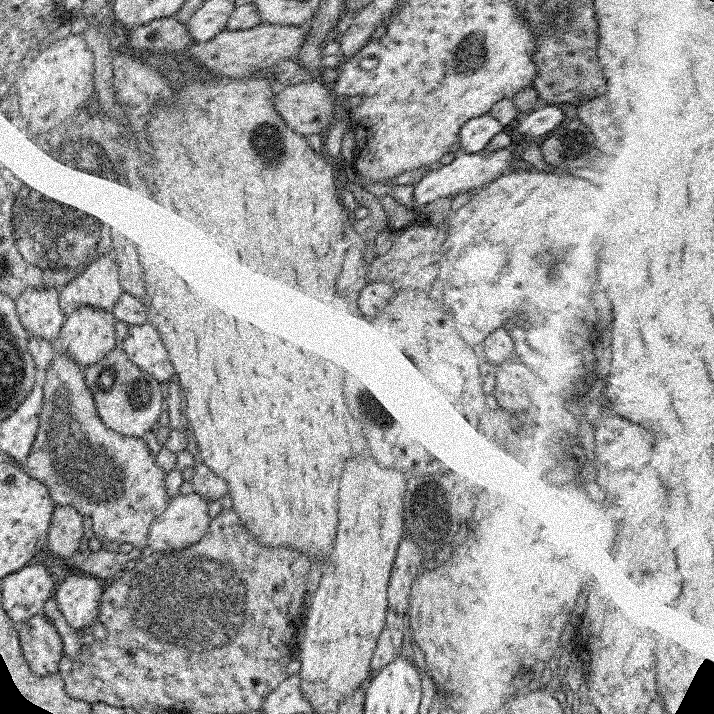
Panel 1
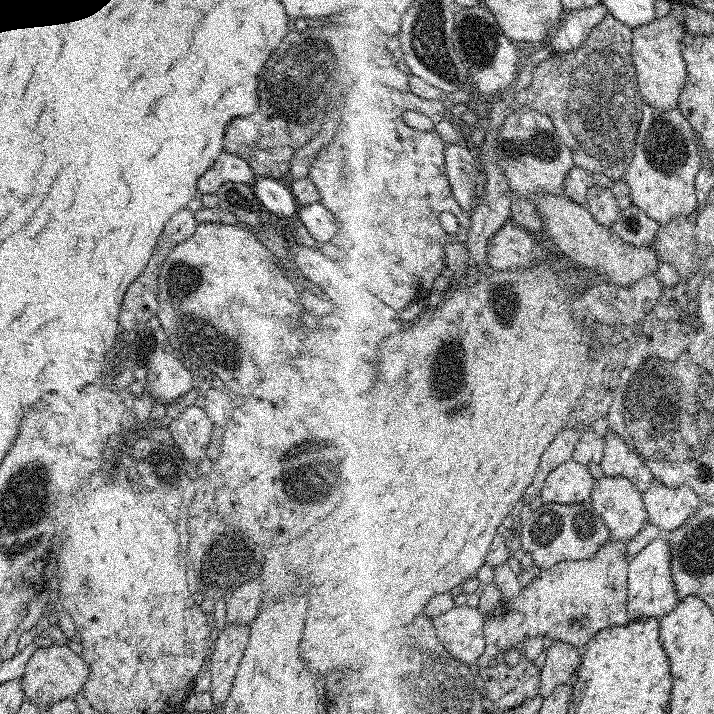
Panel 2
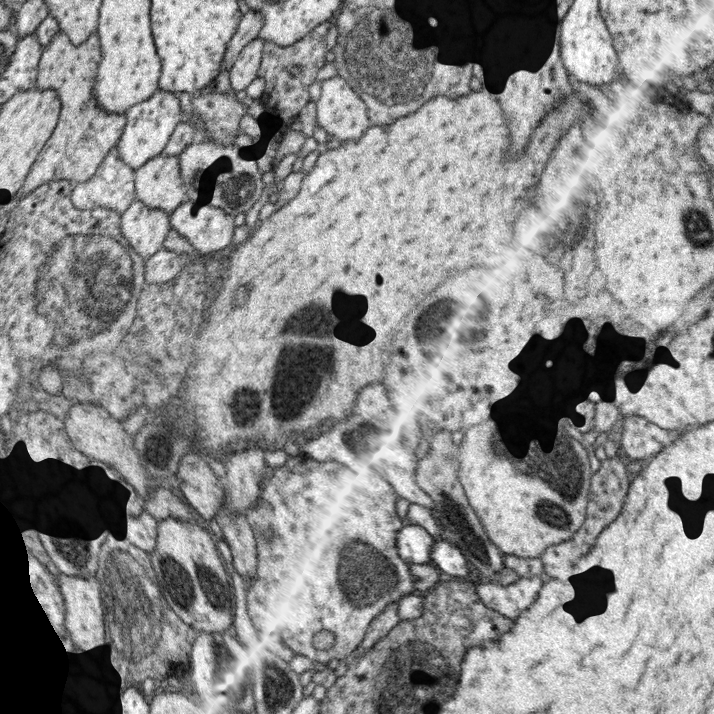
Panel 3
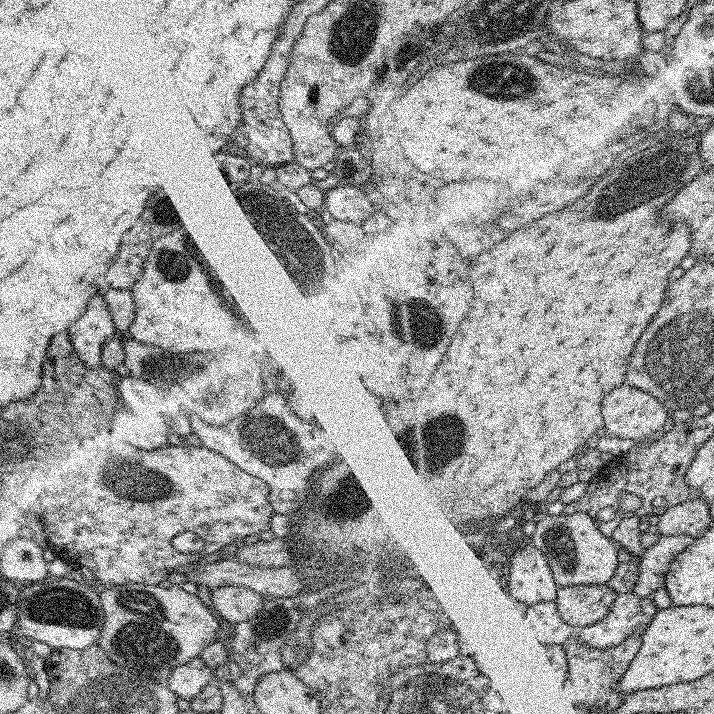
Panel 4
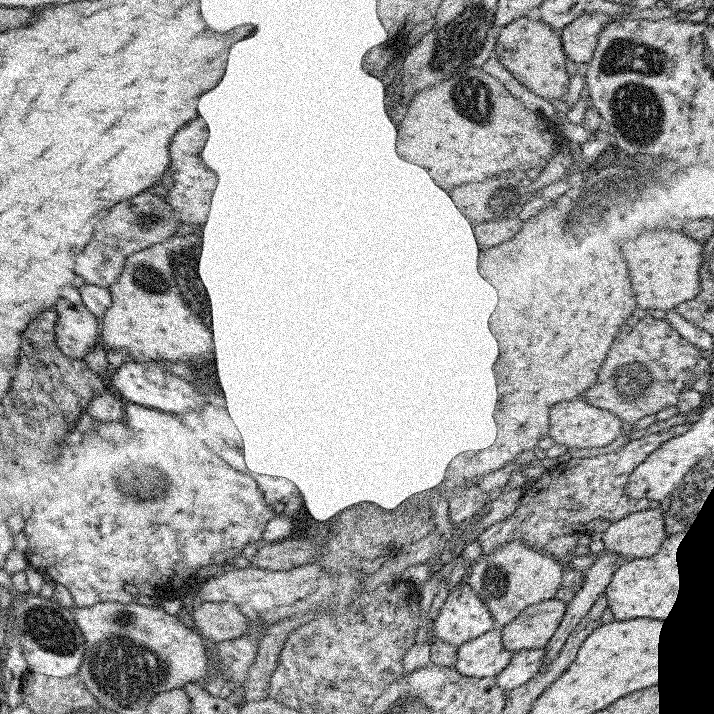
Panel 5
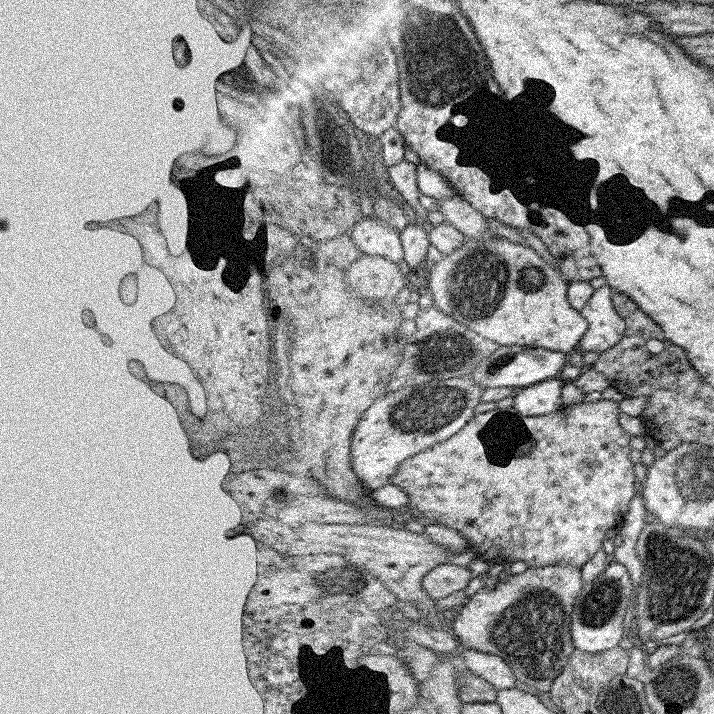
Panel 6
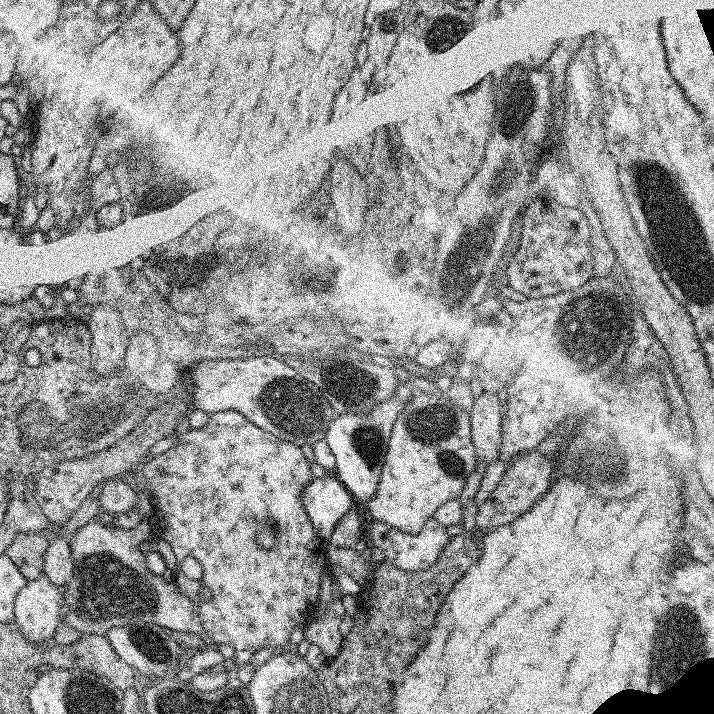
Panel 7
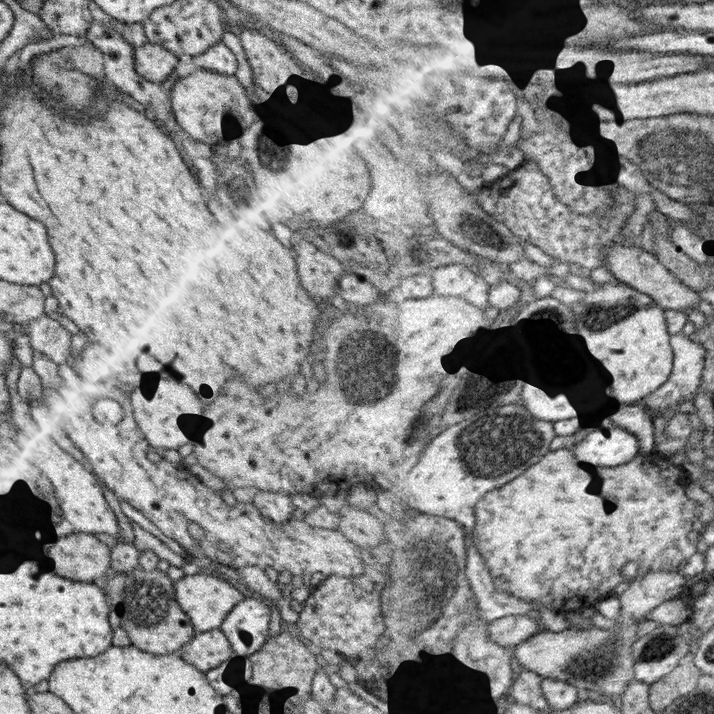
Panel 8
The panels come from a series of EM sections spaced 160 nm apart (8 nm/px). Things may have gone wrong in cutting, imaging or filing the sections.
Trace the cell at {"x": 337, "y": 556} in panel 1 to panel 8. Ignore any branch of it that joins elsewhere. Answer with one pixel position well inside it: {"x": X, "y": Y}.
{"x": 13, "y": 248}

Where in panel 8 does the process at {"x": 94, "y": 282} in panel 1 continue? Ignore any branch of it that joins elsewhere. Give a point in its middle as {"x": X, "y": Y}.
{"x": 206, "y": 650}

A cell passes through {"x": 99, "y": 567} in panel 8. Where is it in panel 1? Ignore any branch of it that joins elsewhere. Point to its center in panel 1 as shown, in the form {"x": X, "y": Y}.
{"x": 64, "y": 529}

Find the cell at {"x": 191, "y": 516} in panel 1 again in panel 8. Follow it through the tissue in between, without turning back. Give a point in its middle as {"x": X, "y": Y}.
{"x": 167, "y": 413}

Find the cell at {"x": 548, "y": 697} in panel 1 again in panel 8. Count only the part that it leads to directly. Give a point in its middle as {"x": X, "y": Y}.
{"x": 213, "y": 108}

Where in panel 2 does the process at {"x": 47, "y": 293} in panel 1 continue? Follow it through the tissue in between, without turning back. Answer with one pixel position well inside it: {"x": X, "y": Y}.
{"x": 668, "y": 508}

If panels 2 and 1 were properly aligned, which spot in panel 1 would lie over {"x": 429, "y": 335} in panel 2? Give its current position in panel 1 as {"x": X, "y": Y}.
{"x": 326, "y": 228}

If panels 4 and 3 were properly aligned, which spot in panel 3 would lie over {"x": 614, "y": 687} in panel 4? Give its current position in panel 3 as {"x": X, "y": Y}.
{"x": 78, "y": 150}

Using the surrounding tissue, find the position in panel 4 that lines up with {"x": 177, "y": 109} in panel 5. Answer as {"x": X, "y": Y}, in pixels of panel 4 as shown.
{"x": 220, "y": 71}

